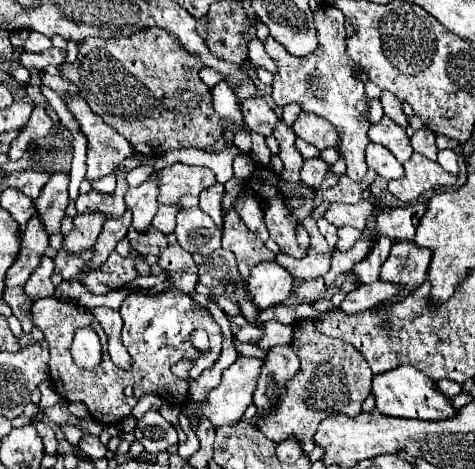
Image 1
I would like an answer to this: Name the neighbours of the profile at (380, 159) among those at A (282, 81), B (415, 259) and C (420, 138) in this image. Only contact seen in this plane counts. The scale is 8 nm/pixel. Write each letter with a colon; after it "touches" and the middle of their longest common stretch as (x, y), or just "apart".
A: touches (365, 156)
B: apart
C: apart

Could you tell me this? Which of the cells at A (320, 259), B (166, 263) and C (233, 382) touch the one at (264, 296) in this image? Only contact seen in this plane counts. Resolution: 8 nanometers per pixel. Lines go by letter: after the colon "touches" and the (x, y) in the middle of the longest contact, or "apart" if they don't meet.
A: touches (284, 268)
B: apart
C: apart

